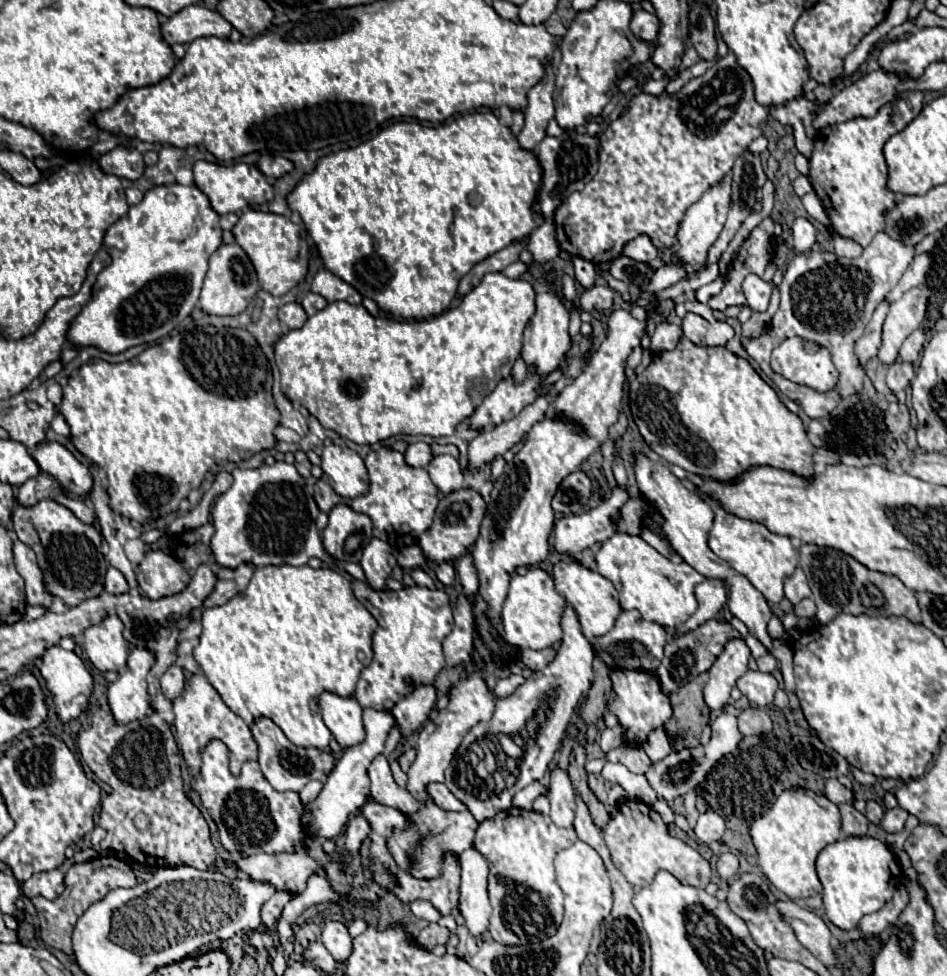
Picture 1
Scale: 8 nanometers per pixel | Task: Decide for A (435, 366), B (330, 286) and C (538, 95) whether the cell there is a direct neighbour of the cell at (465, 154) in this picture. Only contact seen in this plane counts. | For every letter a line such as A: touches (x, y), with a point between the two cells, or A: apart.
A: touches (417, 319)
B: touches (344, 281)
C: touches (522, 147)

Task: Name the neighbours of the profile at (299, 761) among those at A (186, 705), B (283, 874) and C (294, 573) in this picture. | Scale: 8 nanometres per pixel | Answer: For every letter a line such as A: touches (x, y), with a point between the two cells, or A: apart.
A: touches (256, 742)
B: apart
C: touches (287, 737)

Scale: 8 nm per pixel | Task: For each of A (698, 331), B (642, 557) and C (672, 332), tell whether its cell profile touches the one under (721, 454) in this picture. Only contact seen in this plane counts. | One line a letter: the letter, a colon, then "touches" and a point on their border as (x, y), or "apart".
A: touches (699, 344)
B: apart
C: touches (668, 349)

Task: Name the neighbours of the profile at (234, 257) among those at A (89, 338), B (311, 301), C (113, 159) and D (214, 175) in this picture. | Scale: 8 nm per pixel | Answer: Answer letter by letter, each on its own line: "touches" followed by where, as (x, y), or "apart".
A: touches (205, 274)
B: apart
C: apart
D: apart

